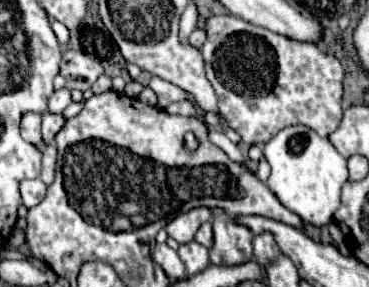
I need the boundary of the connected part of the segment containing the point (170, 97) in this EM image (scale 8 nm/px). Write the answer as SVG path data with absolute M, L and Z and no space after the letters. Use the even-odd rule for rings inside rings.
M152 77L150 83L148 83L148 87L158 95L160 107L166 107L166 105L172 103L172 101L182 101L182 99L186 99L186 93L184 93L180 87L172 85L172 83L168 83L168 81L160 79L160 77Z

